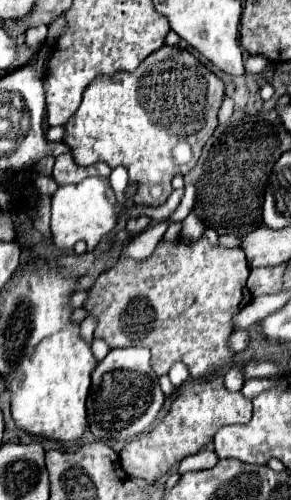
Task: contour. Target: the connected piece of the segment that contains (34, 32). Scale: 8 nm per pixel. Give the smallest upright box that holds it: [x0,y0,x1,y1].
[26,25,48,49]

